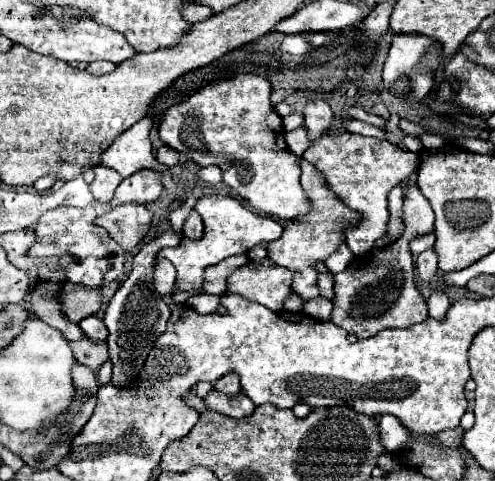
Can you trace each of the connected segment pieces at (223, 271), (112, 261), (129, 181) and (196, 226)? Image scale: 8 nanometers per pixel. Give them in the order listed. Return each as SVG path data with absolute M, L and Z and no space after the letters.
M232 255L224 261L220 261L218 265L214 267L208 267L206 273L204 273L204 293L210 293L210 295L224 295L226 293L226 279L228 275L246 265L248 257L246 255Z
M56 207L46 211L32 229L36 231L38 241L32 245L32 257L58 255L60 265L66 269L66 279L84 287L102 287L112 279L122 277L124 269L124 249L98 225L94 219L102 213L102 207Z
M142 169L140 173L134 173L132 177L126 177L116 193L114 199L110 201L114 207L120 203L134 203L134 205L148 205L154 203L160 193L162 193L164 185L160 179L160 171L152 171L152 169Z
M192 211L192 213L188 215L188 219L184 221L184 229L182 229L182 233L184 233L186 239L194 239L194 241L198 241L198 239L202 237L202 233L204 233L202 219L200 219L194 211Z

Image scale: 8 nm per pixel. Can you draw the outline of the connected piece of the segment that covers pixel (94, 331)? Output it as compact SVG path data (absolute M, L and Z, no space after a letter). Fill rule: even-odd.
M96 315L82 319L78 325L88 339L94 339L94 341L106 341L108 339L108 329L102 323L102 319L98 319Z

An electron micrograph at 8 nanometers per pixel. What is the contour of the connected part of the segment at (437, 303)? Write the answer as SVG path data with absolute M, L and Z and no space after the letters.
M436 291L434 295L430 295L430 299L428 299L430 317L442 321L446 311L448 311L448 307L450 307L450 299L448 299L448 295L444 291Z

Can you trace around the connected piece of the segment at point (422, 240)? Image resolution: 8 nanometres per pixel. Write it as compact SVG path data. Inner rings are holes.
M426 233L426 235L418 235L410 241L410 253L412 255L420 255L422 251L426 251L428 247L434 245L434 233Z

